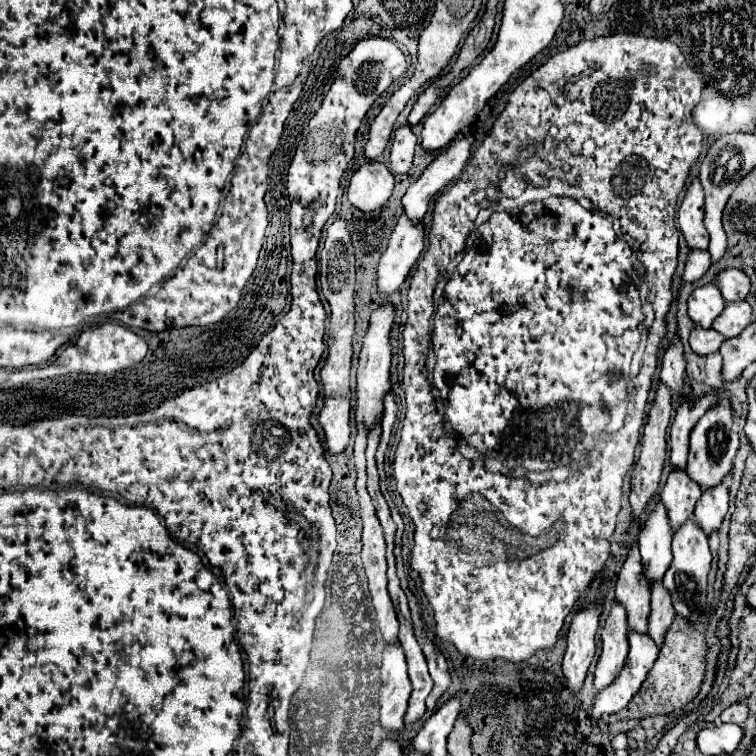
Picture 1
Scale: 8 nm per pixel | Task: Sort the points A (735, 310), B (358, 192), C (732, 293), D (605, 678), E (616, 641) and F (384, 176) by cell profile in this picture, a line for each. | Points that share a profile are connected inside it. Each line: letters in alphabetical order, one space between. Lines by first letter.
A
B F
C
D E

